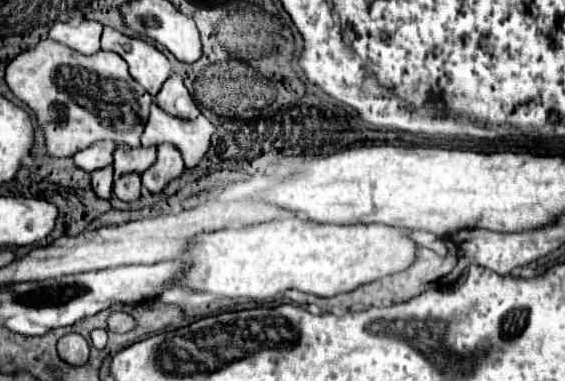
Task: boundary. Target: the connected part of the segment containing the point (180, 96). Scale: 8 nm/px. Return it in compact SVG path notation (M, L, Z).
M176 73L166 79L160 93L156 95L156 103L166 113L172 113L172 115L178 115L184 119L194 119L200 113L194 99L188 93L188 89L184 87L184 79Z

